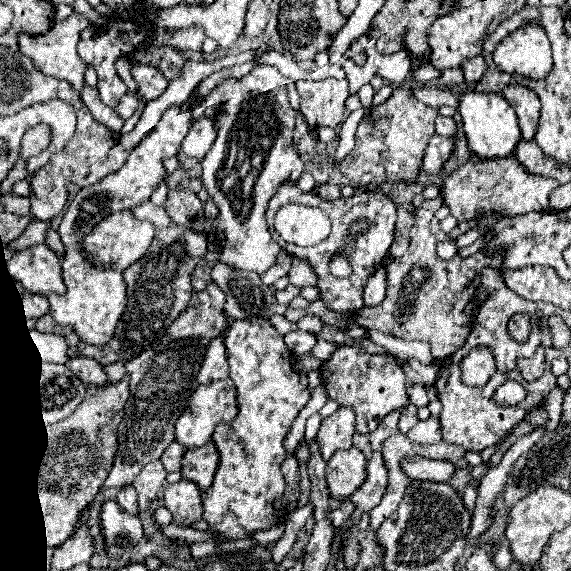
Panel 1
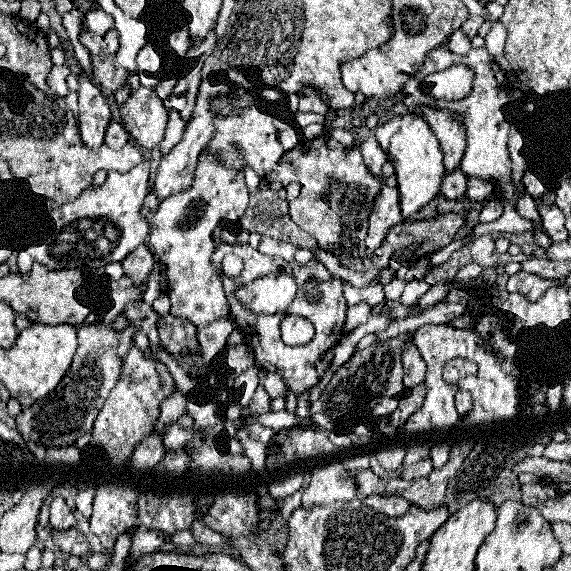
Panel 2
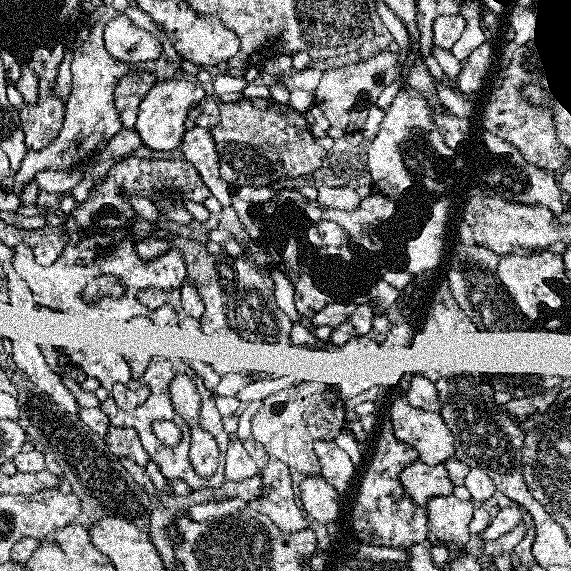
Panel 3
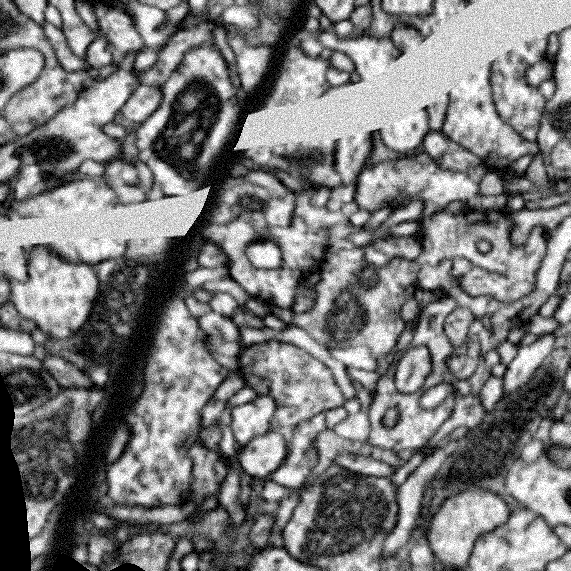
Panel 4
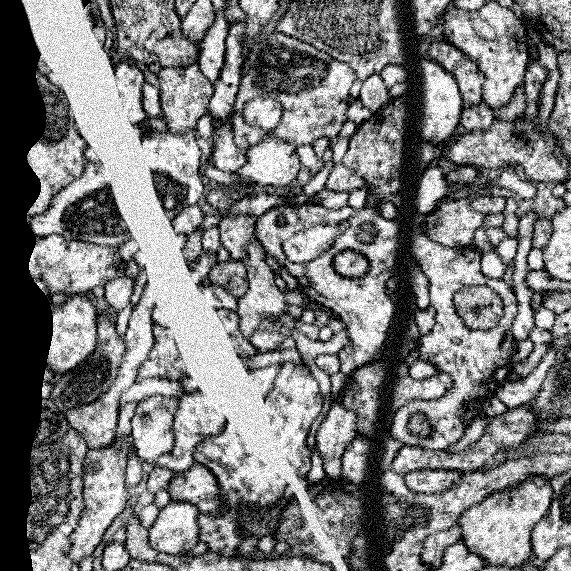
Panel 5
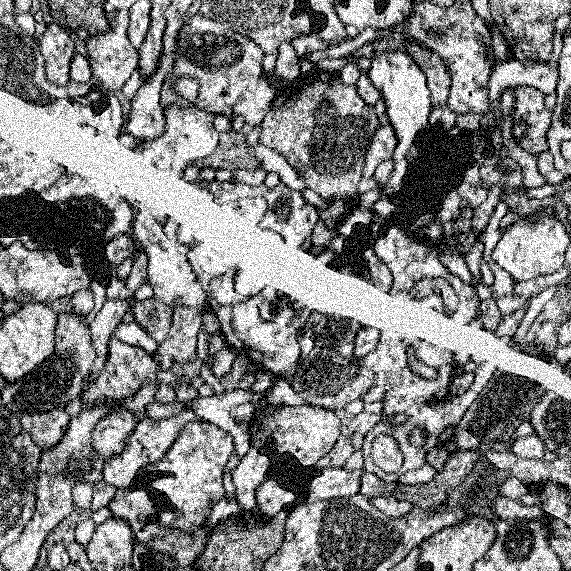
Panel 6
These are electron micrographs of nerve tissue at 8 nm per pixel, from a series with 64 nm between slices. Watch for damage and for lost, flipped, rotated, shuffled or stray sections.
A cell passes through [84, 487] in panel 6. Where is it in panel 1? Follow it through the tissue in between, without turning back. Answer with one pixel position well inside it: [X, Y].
[150, 482]

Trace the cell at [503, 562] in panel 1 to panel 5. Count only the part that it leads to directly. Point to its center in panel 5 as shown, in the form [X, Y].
[462, 563]

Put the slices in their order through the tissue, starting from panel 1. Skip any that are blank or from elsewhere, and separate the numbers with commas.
1, 4, 3, 2, 6, 5

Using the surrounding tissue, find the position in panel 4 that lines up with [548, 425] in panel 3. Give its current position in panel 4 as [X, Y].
[59, 403]

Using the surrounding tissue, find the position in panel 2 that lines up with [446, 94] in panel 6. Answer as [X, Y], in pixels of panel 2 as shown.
[458, 148]

